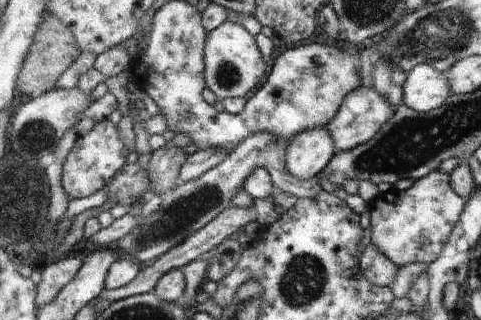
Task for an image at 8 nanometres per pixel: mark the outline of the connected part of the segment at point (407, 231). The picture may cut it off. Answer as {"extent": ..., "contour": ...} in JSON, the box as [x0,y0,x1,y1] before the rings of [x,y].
{"extent":[368,169,465,267],"contour":[[[440,169],[432,171],[425,177],[413,180],[413,185],[409,189],[402,191],[390,189],[379,194],[376,200],[368,205],[372,230],[370,242],[396,267],[417,262],[428,263],[436,259],[437,255],[442,252],[452,227],[463,211],[464,203],[465,200],[454,194],[450,188],[449,175],[442,173]]]}

